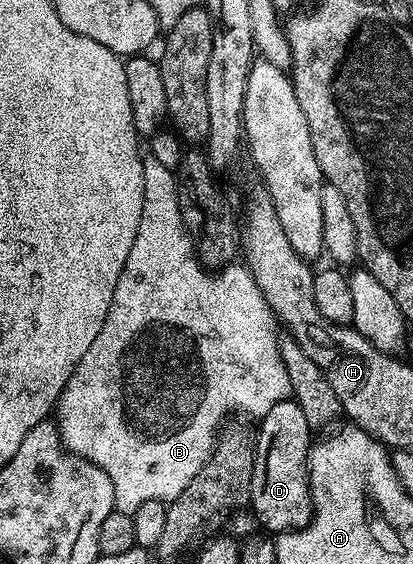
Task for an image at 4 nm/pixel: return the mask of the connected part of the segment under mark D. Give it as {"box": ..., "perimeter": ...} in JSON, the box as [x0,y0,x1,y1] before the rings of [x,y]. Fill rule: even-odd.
{"box":[246,399,312,535],"perimeter":[[[285,399],[278,402],[264,417],[259,418],[260,434],[255,448],[268,449],[263,457],[254,456],[252,481],[246,493],[252,496],[252,509],[256,517],[272,535],[300,529],[312,519],[312,493],[308,490],[306,466],[308,463],[308,432],[310,426],[299,401]]]}

